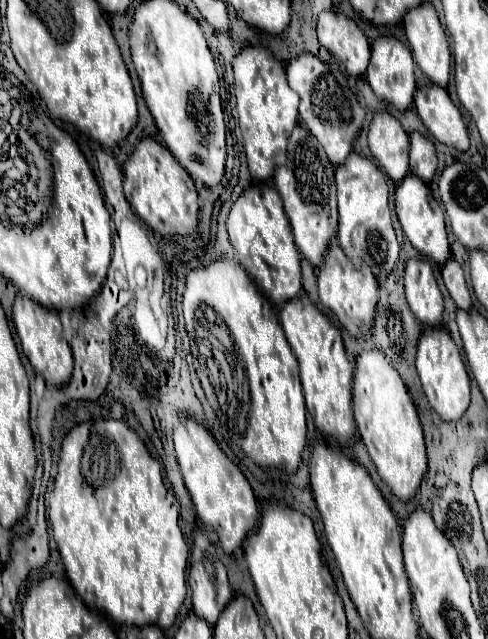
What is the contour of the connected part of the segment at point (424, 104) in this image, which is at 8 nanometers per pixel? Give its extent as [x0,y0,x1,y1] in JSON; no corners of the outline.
[414,84,470,152]

